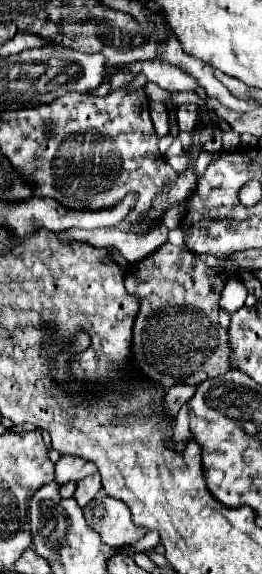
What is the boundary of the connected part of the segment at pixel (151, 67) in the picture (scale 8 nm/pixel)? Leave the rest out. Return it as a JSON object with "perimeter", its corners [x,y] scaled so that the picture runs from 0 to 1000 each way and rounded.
{"perimeter":[[[561,105],[546,111],[492,111],[485,118],[447,118],[447,122],[492,122],[515,132],[531,125],[553,125],[569,143],[607,146],[637,160],[698,160],[698,157],[752,157],[760,150],[729,132],[706,125],[683,125],[683,118],[653,118],[653,111],[607,111],[607,105]]]}

